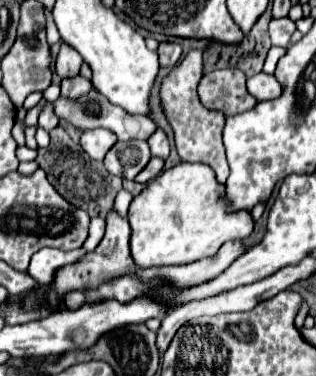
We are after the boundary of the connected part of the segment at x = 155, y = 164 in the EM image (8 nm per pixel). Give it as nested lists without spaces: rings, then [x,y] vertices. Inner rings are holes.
[[[152,156],[150,162],[148,162],[148,166],[136,176],[136,182],[142,182],[144,184],[144,182],[156,178],[162,172],[162,168],[164,168],[164,160],[160,160],[158,156]]]

